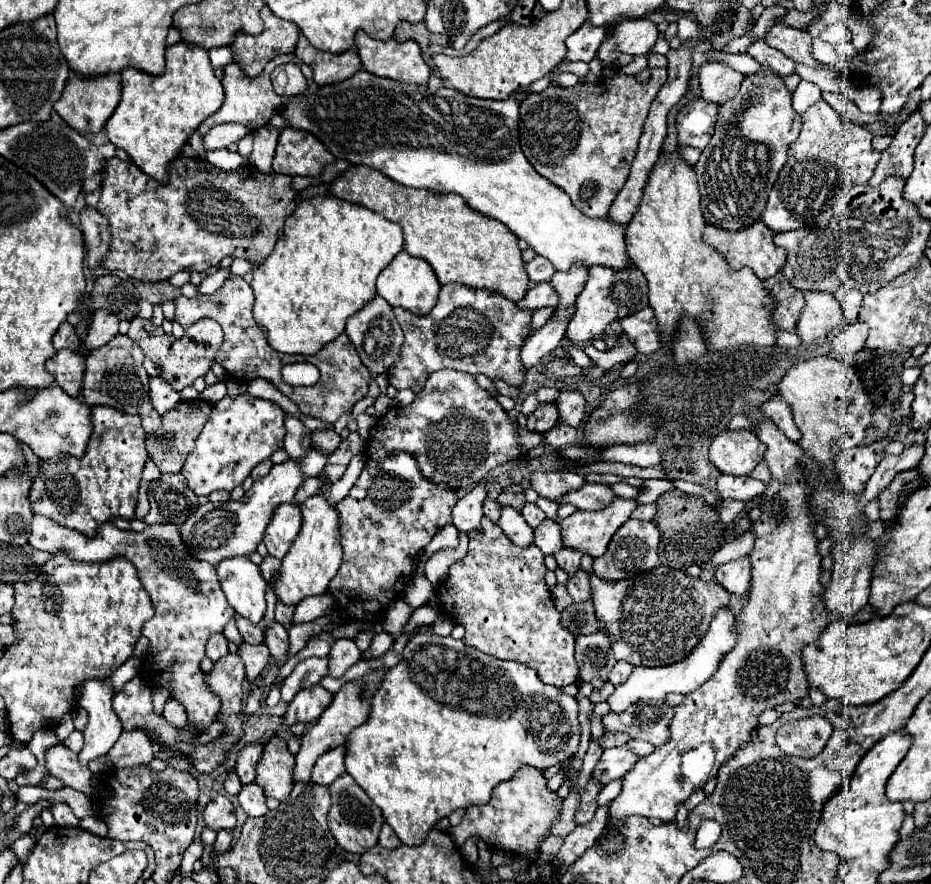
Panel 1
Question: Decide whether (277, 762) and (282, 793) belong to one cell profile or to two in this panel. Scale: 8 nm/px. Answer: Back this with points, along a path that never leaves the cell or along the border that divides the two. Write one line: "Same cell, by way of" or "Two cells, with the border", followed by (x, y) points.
Same cell, by way of (284, 778)

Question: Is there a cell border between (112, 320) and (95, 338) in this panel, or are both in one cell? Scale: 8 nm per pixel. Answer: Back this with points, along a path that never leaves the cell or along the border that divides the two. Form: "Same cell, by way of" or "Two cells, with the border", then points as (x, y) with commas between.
Same cell, by way of (103, 329)

